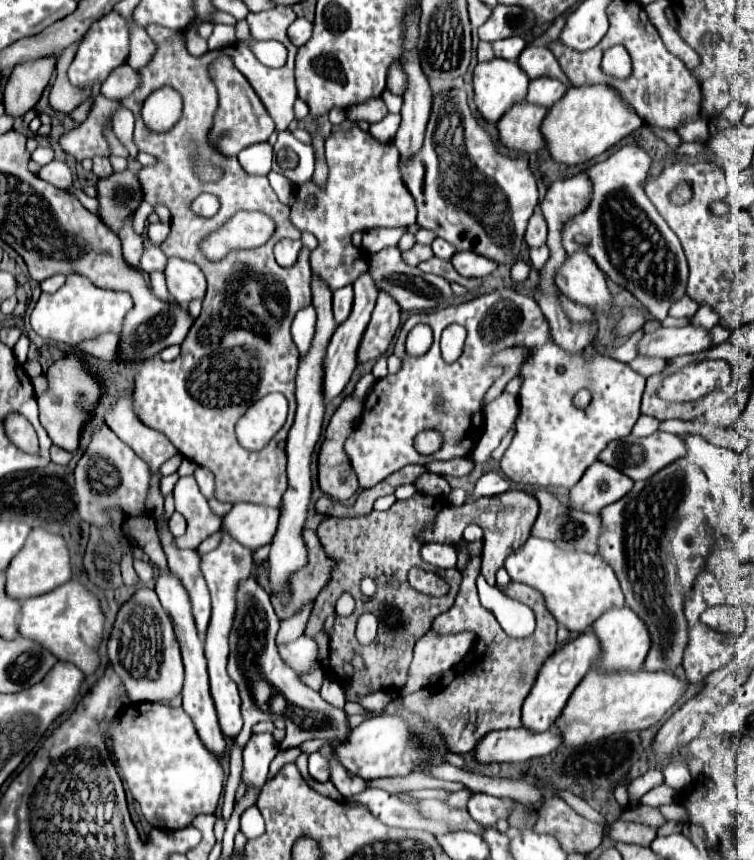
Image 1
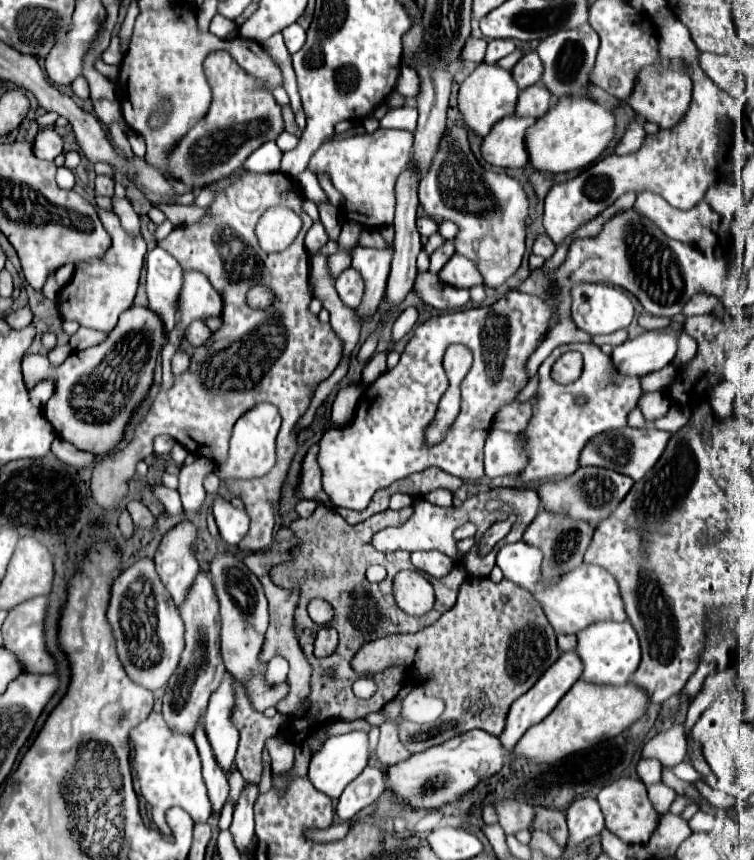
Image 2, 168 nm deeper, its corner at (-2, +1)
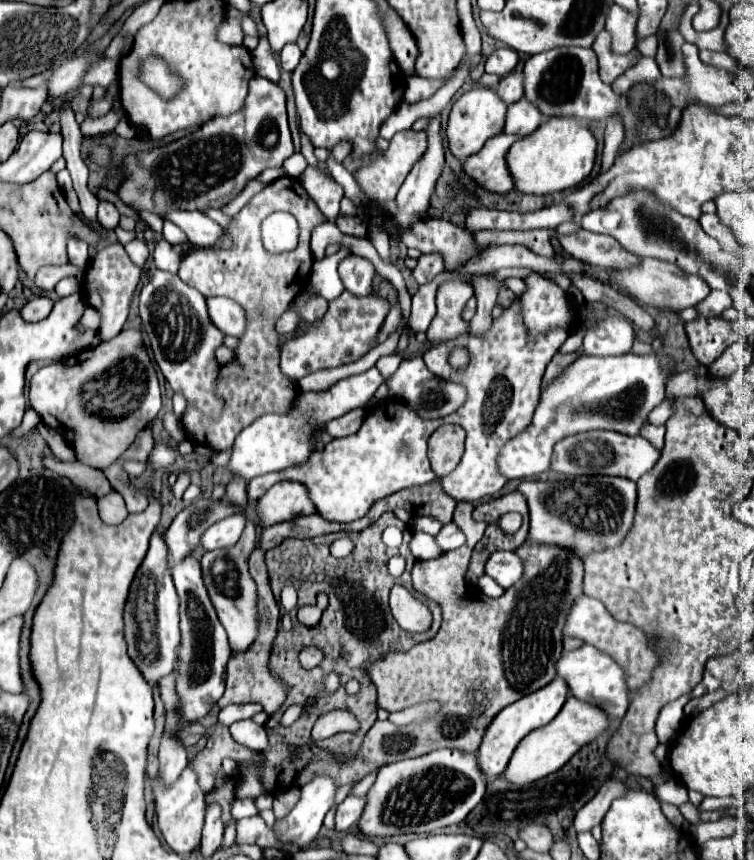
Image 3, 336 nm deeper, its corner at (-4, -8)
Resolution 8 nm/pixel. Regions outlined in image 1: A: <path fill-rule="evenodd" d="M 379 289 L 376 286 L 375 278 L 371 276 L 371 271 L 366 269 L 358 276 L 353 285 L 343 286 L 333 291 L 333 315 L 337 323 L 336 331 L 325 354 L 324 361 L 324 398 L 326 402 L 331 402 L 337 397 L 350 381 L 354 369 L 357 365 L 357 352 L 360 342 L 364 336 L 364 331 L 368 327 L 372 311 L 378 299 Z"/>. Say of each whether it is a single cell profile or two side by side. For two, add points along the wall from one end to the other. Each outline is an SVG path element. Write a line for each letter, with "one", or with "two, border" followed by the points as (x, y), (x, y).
A: two, border (353, 285), (353, 297), (349, 314), (344, 321), (337, 324)

